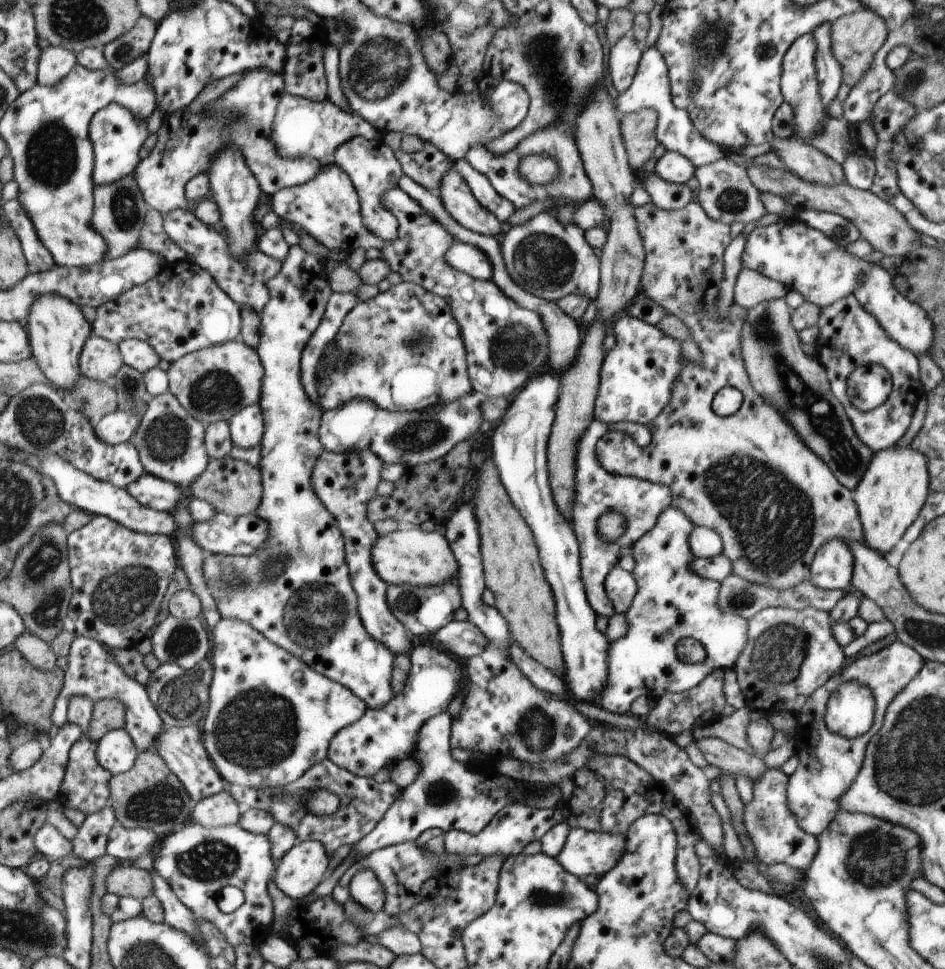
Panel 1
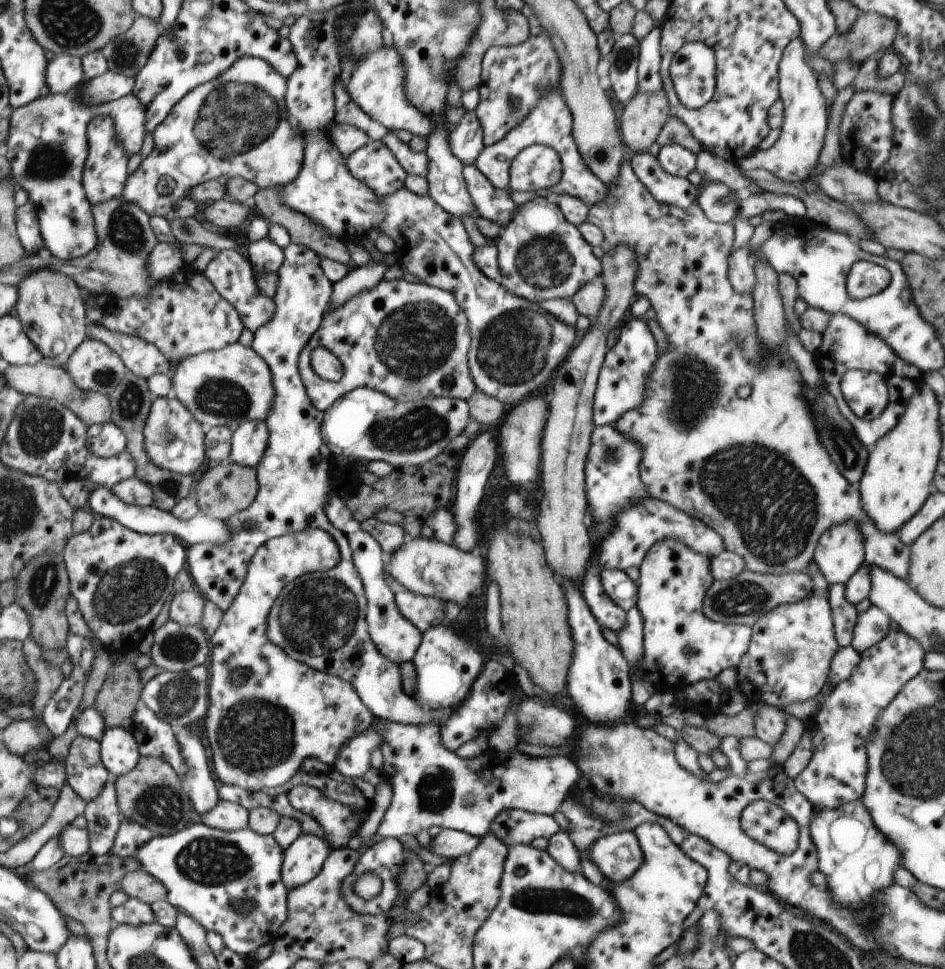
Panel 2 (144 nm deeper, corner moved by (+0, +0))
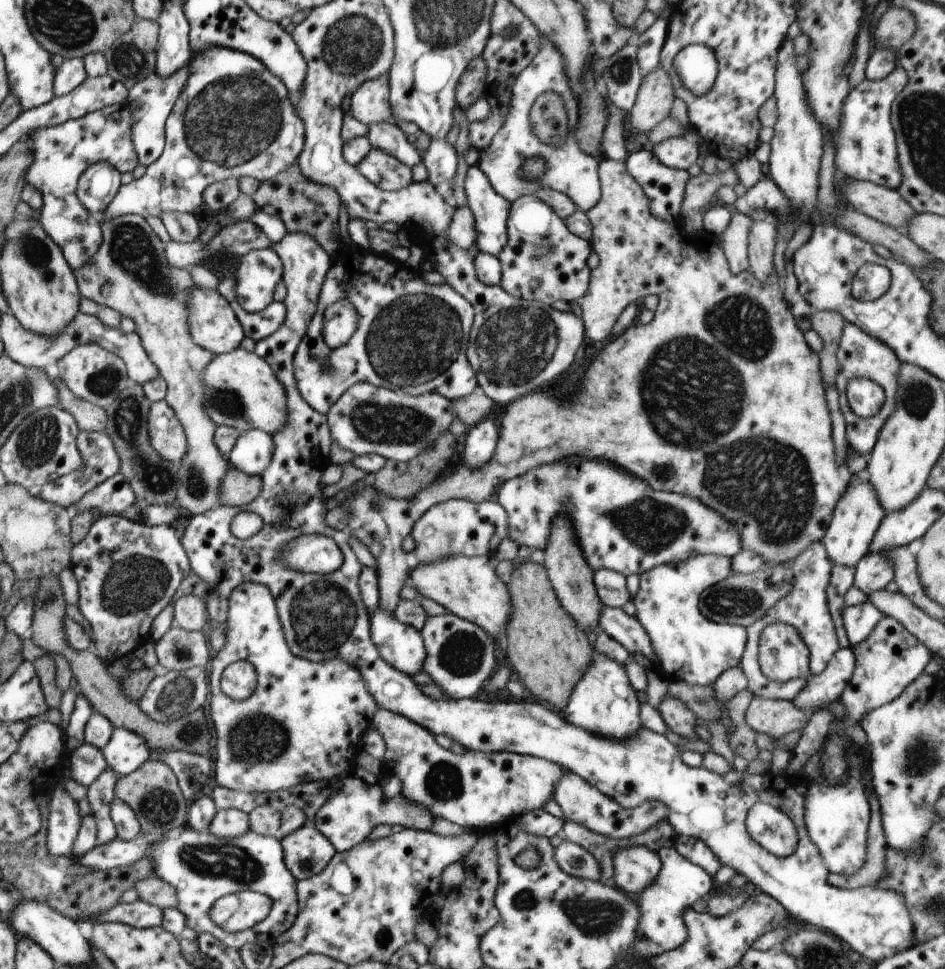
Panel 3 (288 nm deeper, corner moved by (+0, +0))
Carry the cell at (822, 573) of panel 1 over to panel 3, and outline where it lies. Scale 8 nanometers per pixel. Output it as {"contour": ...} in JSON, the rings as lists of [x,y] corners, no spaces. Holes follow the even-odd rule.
{"contour":[[[849,476],[849,486],[845,490],[845,494],[841,496],[841,500],[835,504],[833,516],[831,516],[831,524],[825,530],[823,538],[819,544],[823,544],[825,554],[833,566],[843,566],[843,568],[855,568],[855,564],[869,554],[869,546],[871,540],[875,538],[875,532],[879,528],[879,524],[885,518],[885,510],[879,504],[877,494],[873,492],[871,484],[861,482],[859,476]]]}

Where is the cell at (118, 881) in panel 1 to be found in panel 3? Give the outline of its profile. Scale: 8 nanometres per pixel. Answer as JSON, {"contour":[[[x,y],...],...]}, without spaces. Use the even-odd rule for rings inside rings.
{"contour":[[[149,876],[145,880],[137,880],[135,886],[131,888],[137,892],[139,902],[149,902],[161,910],[165,908],[175,908],[177,906],[177,894],[175,888],[169,886],[165,880],[157,876]]]}

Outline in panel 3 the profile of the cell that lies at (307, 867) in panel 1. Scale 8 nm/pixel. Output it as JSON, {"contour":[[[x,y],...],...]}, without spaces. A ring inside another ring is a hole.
{"contour":[[[303,824],[299,830],[287,834],[281,842],[283,862],[293,874],[295,882],[317,876],[327,868],[329,860],[337,854],[329,840],[325,840],[315,826]]]}

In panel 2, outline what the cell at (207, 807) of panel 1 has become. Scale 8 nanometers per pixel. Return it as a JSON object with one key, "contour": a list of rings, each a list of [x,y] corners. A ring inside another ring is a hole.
{"contour":[[[219,800],[209,812],[201,816],[201,824],[223,832],[237,832],[249,826],[249,812],[241,804]]]}

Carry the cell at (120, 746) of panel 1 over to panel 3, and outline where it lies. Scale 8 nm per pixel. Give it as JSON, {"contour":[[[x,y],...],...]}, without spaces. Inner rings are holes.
{"contour":[[[113,728],[111,740],[101,750],[107,766],[119,776],[129,776],[131,772],[139,770],[145,760],[151,758],[151,748],[147,746],[145,738],[125,730],[125,728]]]}

